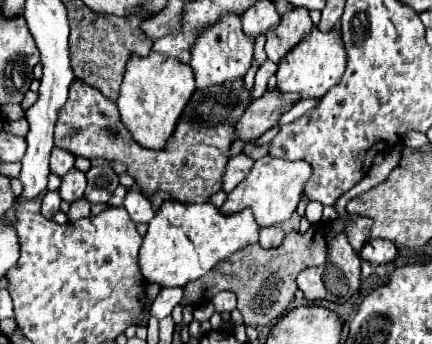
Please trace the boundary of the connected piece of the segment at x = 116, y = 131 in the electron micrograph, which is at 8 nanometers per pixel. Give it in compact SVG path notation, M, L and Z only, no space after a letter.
M74 80L70 86L70 96L58 114L54 146L82 158L122 162L144 194L168 192L178 202L208 202L208 198L222 188L228 148L236 140L234 124L244 114L248 104L248 90L242 88L240 80L228 82L224 86L210 86L208 90L196 90L186 104L186 110L182 112L178 128L166 150L154 152L138 146L132 140L130 132L120 122L120 114L114 102L106 100L96 88Z

